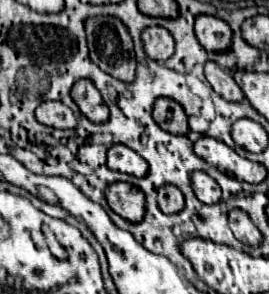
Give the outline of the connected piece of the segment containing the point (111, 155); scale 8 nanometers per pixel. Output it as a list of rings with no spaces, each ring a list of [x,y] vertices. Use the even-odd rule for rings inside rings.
[[[112,145],[108,149],[108,167],[120,173],[130,173],[134,177],[144,177],[148,173],[148,163],[126,145]]]

